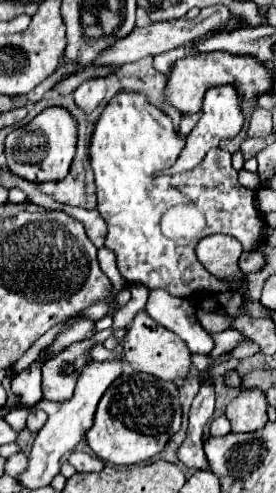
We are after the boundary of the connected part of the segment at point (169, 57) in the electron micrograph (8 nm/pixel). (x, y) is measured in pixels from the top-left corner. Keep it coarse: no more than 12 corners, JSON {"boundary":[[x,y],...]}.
{"boundary":[[184,48],[154,56],[154,68],[168,74],[174,62],[186,56]]}

